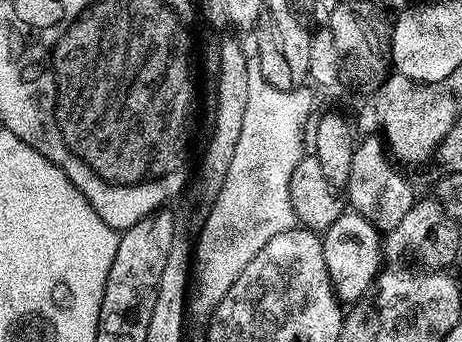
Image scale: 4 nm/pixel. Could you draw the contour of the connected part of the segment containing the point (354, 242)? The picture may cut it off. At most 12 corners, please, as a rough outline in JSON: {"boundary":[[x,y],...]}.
{"boundary":[[345,209],[323,232],[324,260],[345,304],[385,262],[382,232]]}

